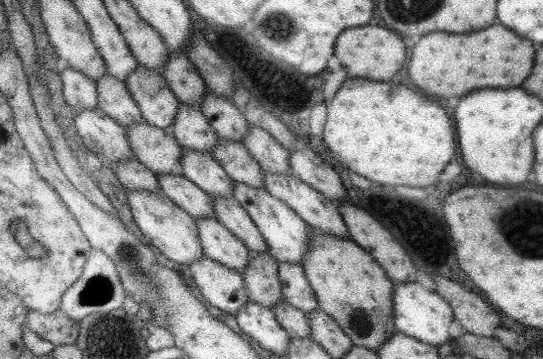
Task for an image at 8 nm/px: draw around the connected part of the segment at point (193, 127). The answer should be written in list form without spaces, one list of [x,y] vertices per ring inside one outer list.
[[[179,102],[169,133],[181,147],[211,154],[211,149],[219,137],[203,114],[193,106]]]

